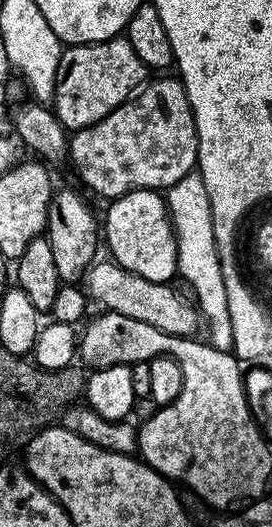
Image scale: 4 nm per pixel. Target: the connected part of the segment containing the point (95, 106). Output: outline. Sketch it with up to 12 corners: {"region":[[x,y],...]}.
{"region":[[126,37],[68,45],[53,109],[97,124],[148,77]]}

